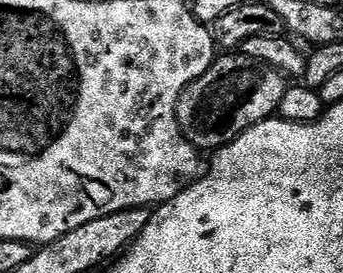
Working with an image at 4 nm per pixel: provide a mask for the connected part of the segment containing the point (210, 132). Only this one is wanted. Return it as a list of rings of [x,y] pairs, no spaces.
[[[240,53],[222,54],[214,59],[211,69],[207,69],[203,77],[190,83],[181,94],[177,103],[181,131],[194,147],[202,152],[216,153],[247,129],[259,125],[264,119],[274,118],[286,86],[286,76],[271,65]]]

